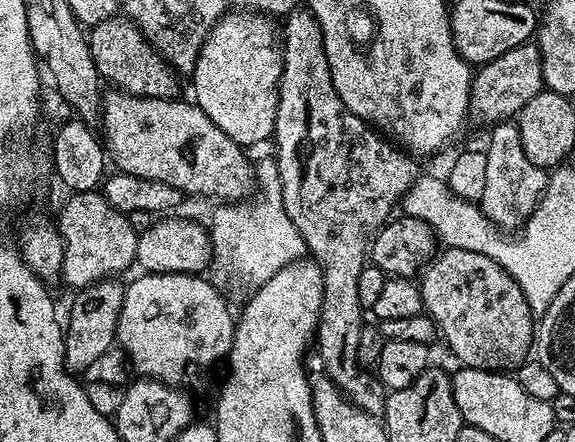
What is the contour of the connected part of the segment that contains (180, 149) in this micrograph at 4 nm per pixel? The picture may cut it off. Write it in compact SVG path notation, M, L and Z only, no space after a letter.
M126 91L104 92L101 137L110 164L112 161L120 173L169 183L185 195L196 193L199 197L220 197L223 203L242 202L257 185L257 173L252 162L247 162L246 152L199 105L179 100L132 97Z

